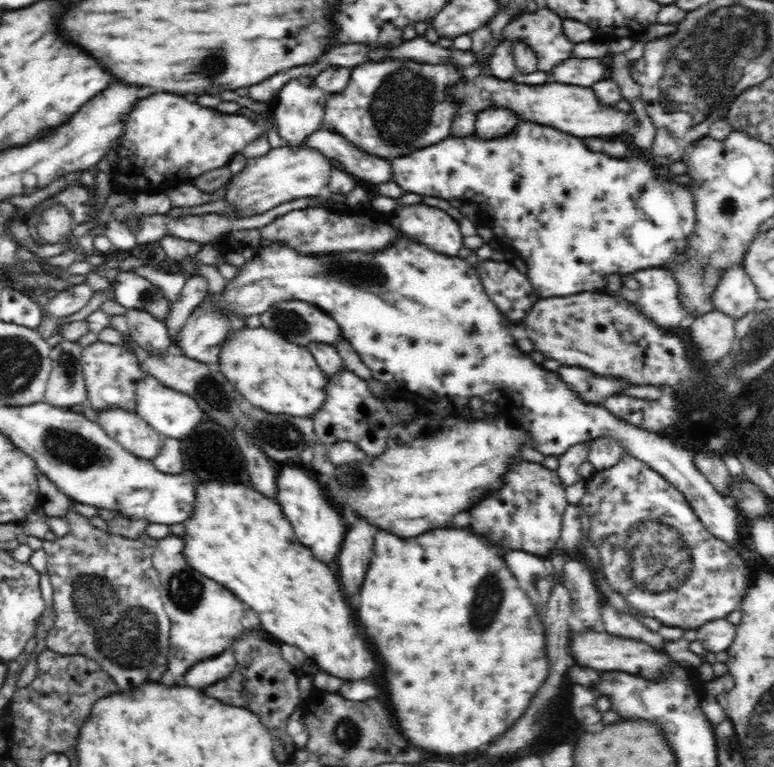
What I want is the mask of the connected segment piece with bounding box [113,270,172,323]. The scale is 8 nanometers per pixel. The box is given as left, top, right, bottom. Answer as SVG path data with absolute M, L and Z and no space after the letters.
M117 270L114 286L115 301L125 309L150 313L156 320L164 323L171 312L172 302L162 289L151 284L146 278L132 271Z

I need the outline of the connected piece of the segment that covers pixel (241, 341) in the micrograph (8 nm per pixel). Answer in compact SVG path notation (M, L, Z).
M239 325L234 338L225 342L218 364L225 375L254 406L272 414L312 416L324 402L326 376L316 366L312 354L266 328Z

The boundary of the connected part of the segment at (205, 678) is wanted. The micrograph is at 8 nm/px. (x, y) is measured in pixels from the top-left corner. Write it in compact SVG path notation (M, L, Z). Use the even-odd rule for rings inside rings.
M232 646L224 650L222 654L202 660L190 668L190 674L186 674L184 684L192 688L204 688L218 682L219 679L226 679L230 673L237 668L236 654Z

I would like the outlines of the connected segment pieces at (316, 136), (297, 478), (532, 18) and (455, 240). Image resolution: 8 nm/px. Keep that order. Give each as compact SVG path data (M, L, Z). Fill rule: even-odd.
M325 127L314 130L304 146L320 150L336 161L344 171L351 173L361 183L384 184L390 182L390 162L380 160L371 154L364 154L357 146L352 146L346 138Z
M284 466L278 470L278 486L275 492L275 500L284 510L290 524L294 526L296 538L310 546L310 550L314 550L314 554L318 554L320 560L326 558L326 562L336 565L344 542L346 526L342 524L342 516L338 514L338 510L326 500L324 488L320 488L320 484L306 470L296 466Z
M547 7L538 8L534 12L523 13L518 18L514 19L508 27L498 35L497 42L507 40L510 44L514 45L516 42L523 42L527 44L536 53L538 71L543 71L547 76L552 76L558 65L562 61L570 58L570 52L574 48L572 40L566 40L568 35L565 34L563 29L562 17L558 16L554 11Z
M416 203L398 209L398 226L417 244L440 254L456 256L464 246L464 238L452 216L456 215L448 216L440 209Z

